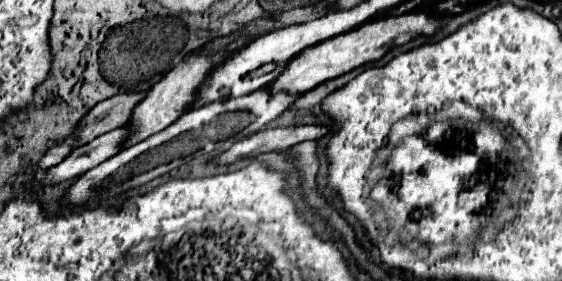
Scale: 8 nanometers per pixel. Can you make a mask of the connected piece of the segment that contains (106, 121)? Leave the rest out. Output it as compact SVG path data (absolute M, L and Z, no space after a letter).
M133 92L133 94L121 94L121 96L113 96L109 100L103 100L101 104L97 104L89 116L85 116L85 120L81 120L79 128L75 130L77 134L77 144L85 144L97 136L101 136L101 132L109 132L113 128L121 128L131 120L133 108L147 96L147 92Z

